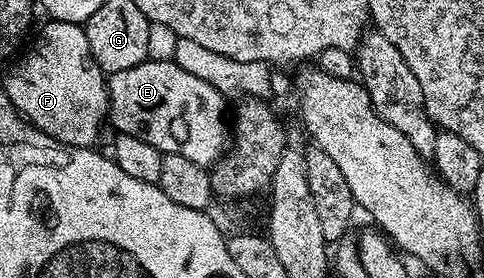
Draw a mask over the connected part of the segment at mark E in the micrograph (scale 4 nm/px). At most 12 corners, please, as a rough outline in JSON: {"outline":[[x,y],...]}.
{"outline":[[173,61],[110,75],[109,122],[207,169],[222,92]]}

